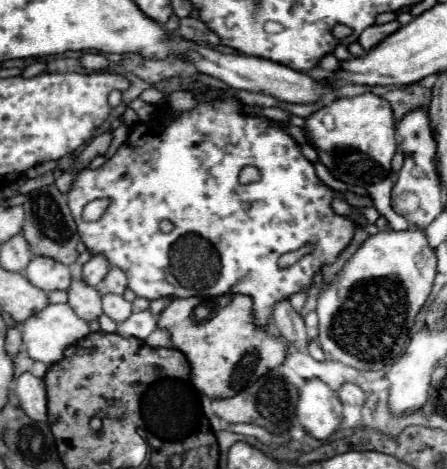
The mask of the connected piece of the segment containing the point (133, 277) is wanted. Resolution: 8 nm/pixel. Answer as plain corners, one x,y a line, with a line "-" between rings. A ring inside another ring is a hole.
214,91
196,97
196,109
182,113
168,123
160,123
164,121
162,117
138,123
112,159
108,159
100,169
82,169
76,175
76,183
68,193
68,207
78,225
80,239
92,255
104,253
112,265
124,269
128,287
138,297
146,297
150,301
158,297
224,295
250,269
258,275
278,275
288,281
288,287
298,291
310,287
314,273
322,269
322,265
332,263
356,231
356,225
350,219
336,215
330,207
332,197
342,195
330,191
316,177
312,163
300,153
300,147
288,133
266,125
266,119
242,113
242,103
238,99
220,97
220,93
-
246,165
260,169
260,181
248,185
238,181
238,173
-
94,199
110,199
110,205
98,221
86,223
82,219
82,209
-
162,219
170,219
176,225
172,233
160,231
158,225
-
198,237
206,239
214,247
210,255
202,257
202,253
198,253
-
306,243
314,245
312,253
304,255
292,267
278,267
280,255
296,251

